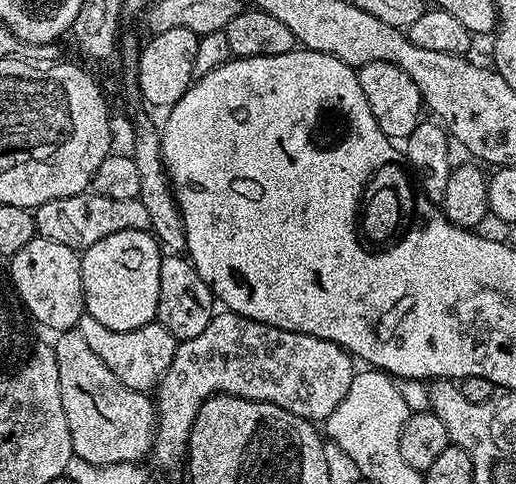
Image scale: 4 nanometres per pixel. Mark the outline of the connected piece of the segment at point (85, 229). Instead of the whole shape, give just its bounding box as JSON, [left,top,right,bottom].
[33,192,151,252]

